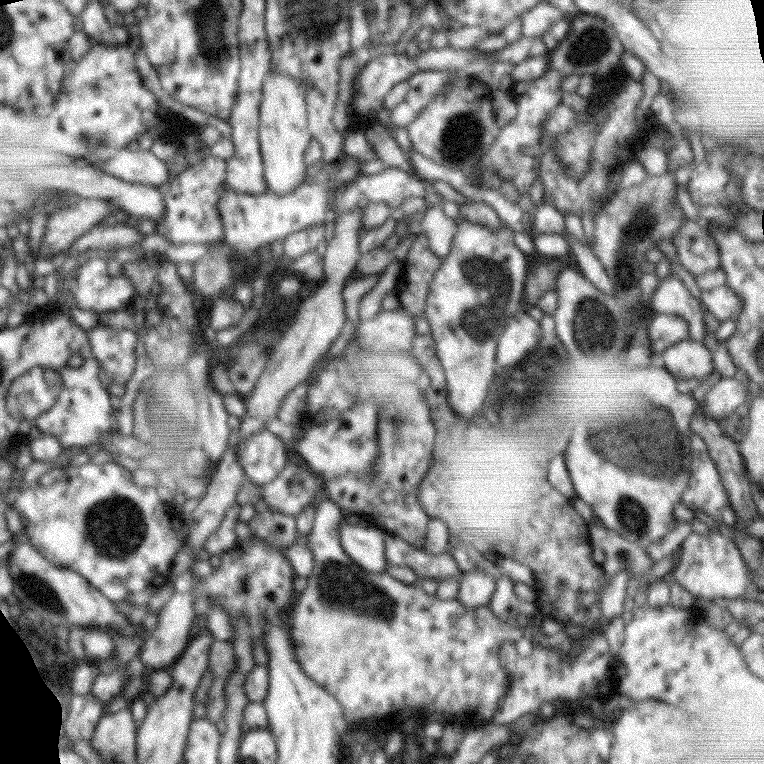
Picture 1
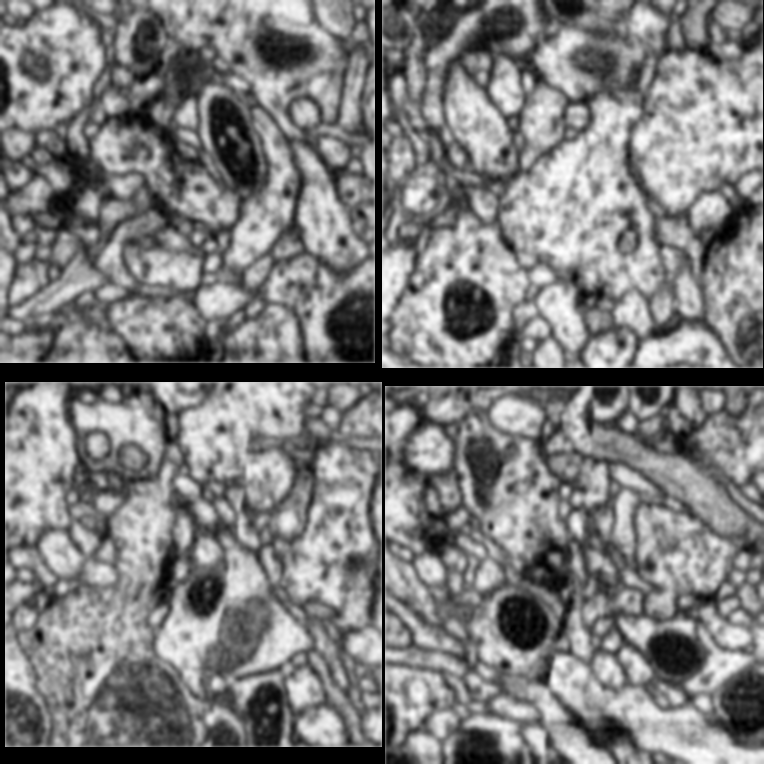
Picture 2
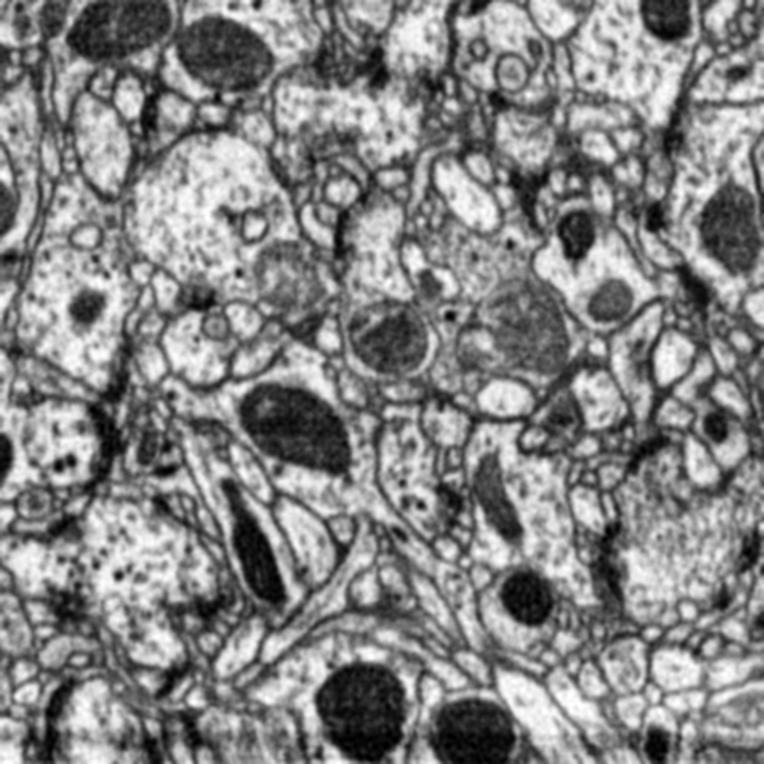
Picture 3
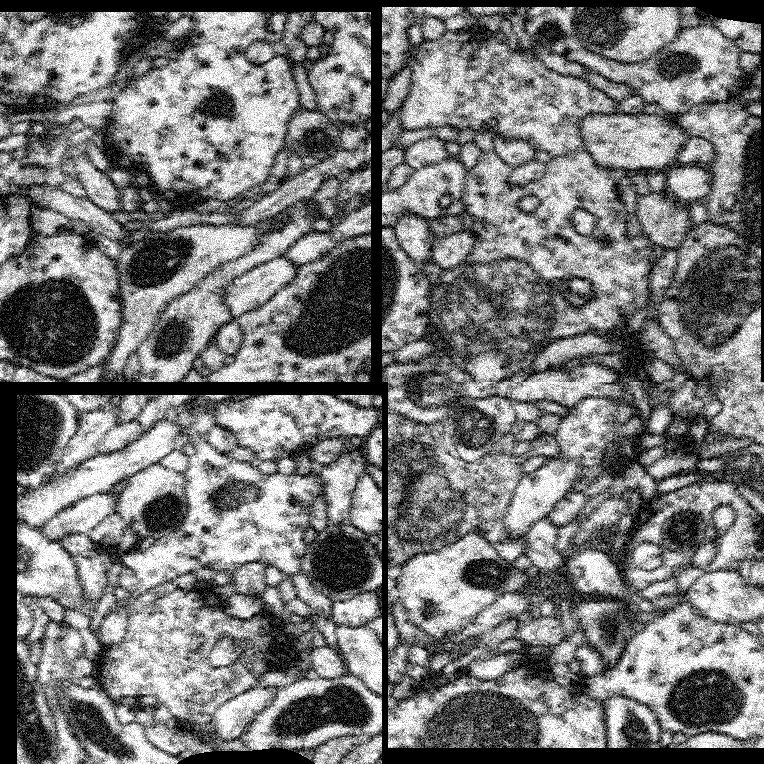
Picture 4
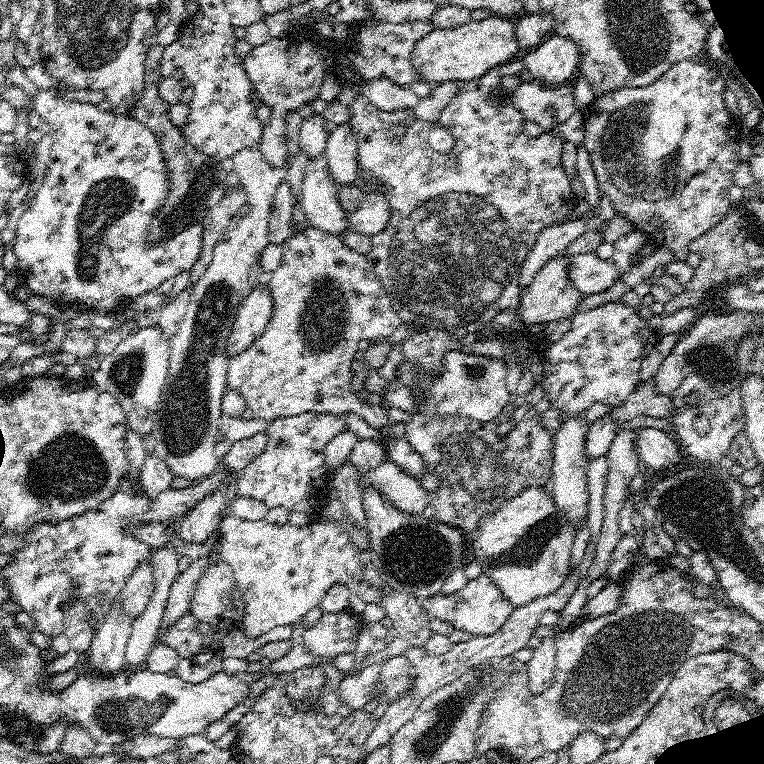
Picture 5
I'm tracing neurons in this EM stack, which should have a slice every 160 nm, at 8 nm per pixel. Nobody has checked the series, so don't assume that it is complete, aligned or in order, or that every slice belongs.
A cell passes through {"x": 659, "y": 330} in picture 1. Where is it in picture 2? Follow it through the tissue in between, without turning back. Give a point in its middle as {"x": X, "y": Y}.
{"x": 321, "y": 727}

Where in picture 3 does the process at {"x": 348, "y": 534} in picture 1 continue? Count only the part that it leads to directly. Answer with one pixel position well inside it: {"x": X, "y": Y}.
{"x": 343, "y": 192}

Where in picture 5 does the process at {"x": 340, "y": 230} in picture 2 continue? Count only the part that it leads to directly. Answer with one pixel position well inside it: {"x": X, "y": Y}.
{"x": 253, "y": 315}

